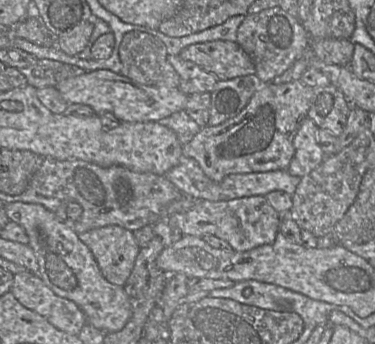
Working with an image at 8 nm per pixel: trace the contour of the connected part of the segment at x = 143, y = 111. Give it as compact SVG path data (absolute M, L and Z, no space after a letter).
M106 69L85 72L65 79L55 87L70 104L90 106L100 117L115 117L120 122L159 122L175 112L185 110L188 96L179 88L146 86Z

